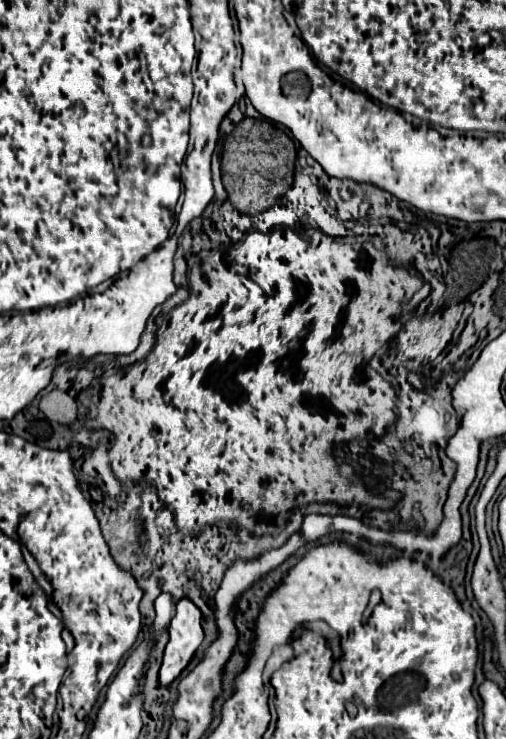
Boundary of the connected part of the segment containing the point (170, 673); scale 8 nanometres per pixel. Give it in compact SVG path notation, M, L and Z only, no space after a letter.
M185 597L175 605L175 615L169 623L169 635L171 639L165 647L163 665L159 671L161 685L169 685L179 677L203 641L201 611L191 599Z

